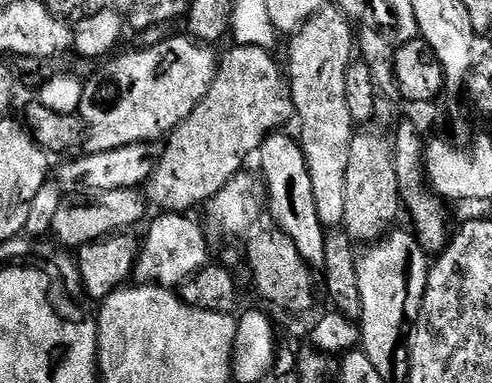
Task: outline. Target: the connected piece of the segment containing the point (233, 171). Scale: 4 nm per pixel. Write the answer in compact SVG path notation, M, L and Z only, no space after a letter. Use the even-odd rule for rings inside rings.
M255 45L231 47L226 56L220 57L217 73L207 94L195 106L193 113L179 127L173 129L160 149L157 165L143 192L148 203L165 214L189 214L200 206L208 205L215 194L246 167L245 159L258 151L261 144L272 133L284 129L288 120L294 119L293 95L289 89L286 73L277 65L270 49Z

